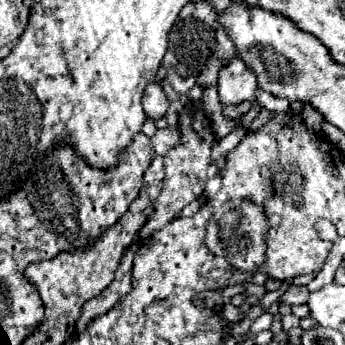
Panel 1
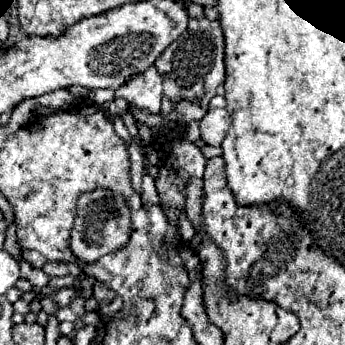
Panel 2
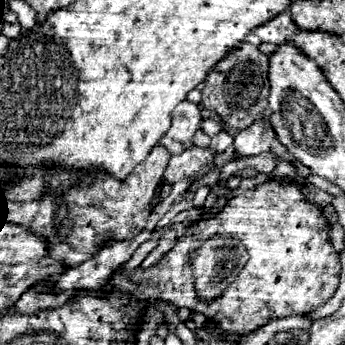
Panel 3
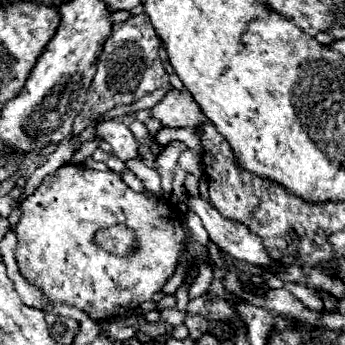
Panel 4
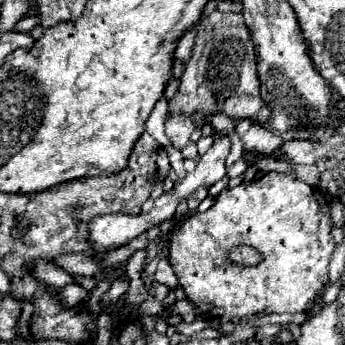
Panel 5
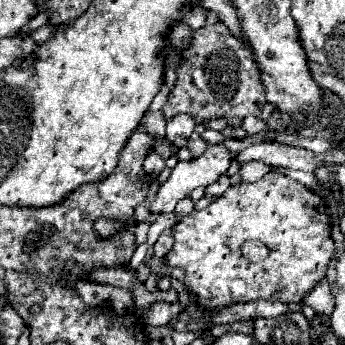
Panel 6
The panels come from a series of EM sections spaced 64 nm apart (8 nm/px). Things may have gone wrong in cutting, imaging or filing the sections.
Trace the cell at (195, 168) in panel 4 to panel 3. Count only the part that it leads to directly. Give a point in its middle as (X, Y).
(193, 162)

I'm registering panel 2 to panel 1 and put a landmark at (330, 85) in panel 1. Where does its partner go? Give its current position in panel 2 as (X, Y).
(58, 61)

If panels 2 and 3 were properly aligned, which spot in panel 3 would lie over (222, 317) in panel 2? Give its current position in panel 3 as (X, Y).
(57, 264)

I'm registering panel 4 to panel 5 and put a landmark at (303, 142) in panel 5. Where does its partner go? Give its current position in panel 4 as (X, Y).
(34, 151)

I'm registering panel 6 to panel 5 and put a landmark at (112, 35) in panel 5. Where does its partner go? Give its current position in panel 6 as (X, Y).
(120, 22)

